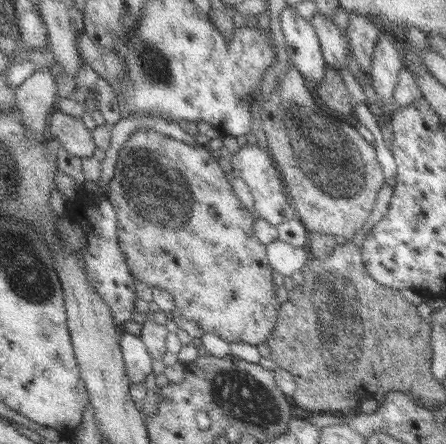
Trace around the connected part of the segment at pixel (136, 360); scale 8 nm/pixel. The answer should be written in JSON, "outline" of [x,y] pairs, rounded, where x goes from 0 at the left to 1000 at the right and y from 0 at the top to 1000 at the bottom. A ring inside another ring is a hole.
{"outline":[[[278,748],[267,755],[265,779],[289,863],[321,863],[327,847],[339,840],[339,806],[318,768]]]}

